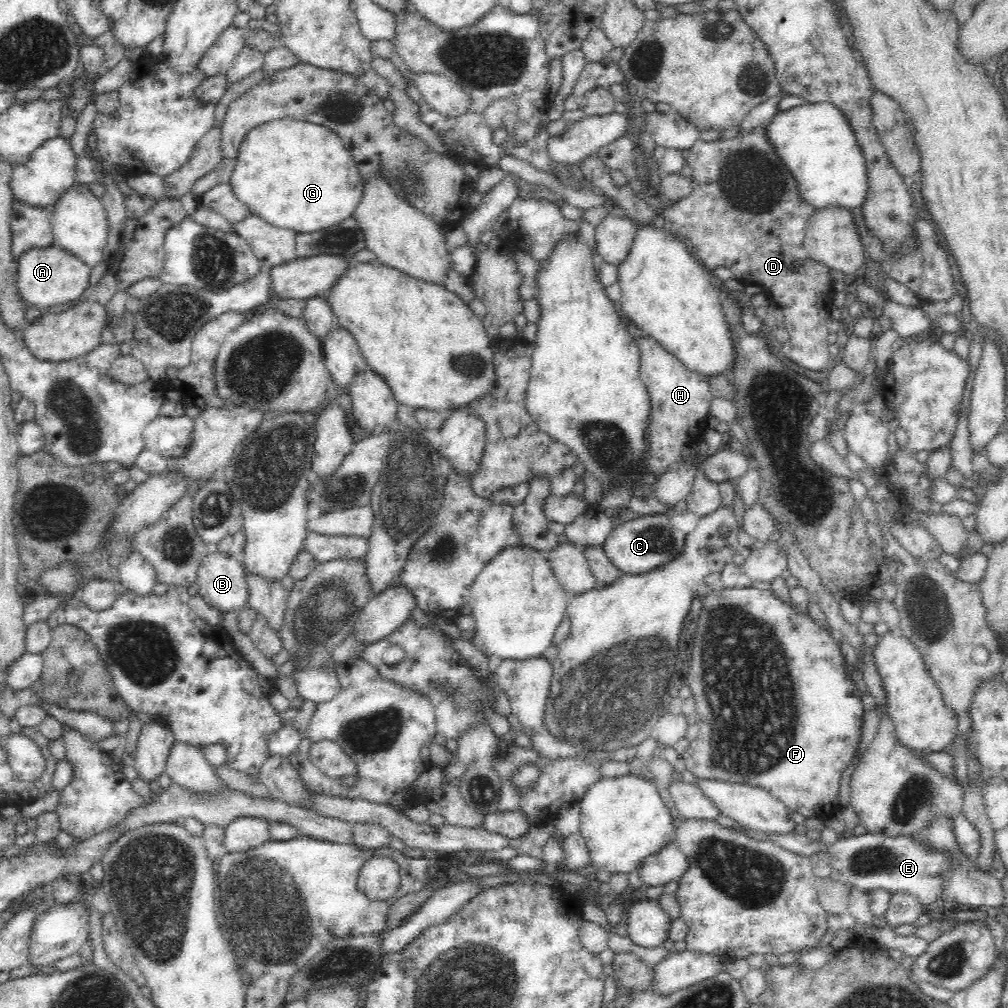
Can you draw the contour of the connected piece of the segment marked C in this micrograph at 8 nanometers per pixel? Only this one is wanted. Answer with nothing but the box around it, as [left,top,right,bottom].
[603,513,686,575]

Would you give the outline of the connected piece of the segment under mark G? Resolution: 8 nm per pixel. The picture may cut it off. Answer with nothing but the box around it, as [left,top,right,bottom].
[229,117,363,233]

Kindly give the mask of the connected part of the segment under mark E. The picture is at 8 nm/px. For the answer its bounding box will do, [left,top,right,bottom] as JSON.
[771,831,949,904]

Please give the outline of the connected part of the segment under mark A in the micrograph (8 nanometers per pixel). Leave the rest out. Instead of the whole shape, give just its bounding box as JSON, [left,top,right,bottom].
[16,246,93,311]

